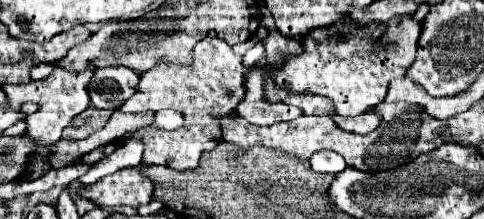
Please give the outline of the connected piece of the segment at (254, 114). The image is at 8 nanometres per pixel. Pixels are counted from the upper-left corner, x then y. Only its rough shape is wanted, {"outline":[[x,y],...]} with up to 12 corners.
{"outline":[[263,64],[247,72],[247,92],[237,106],[251,124],[289,122],[303,112],[263,98]]}

